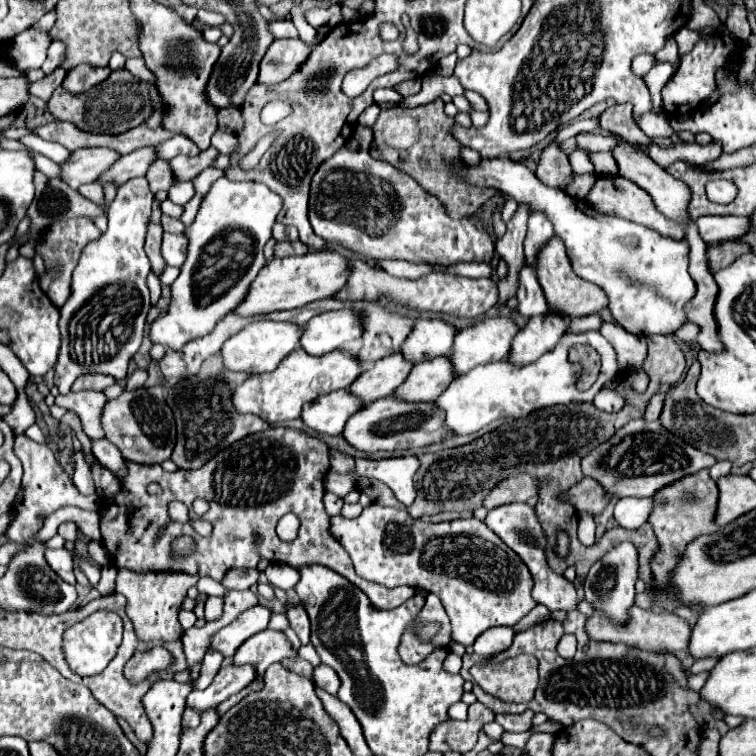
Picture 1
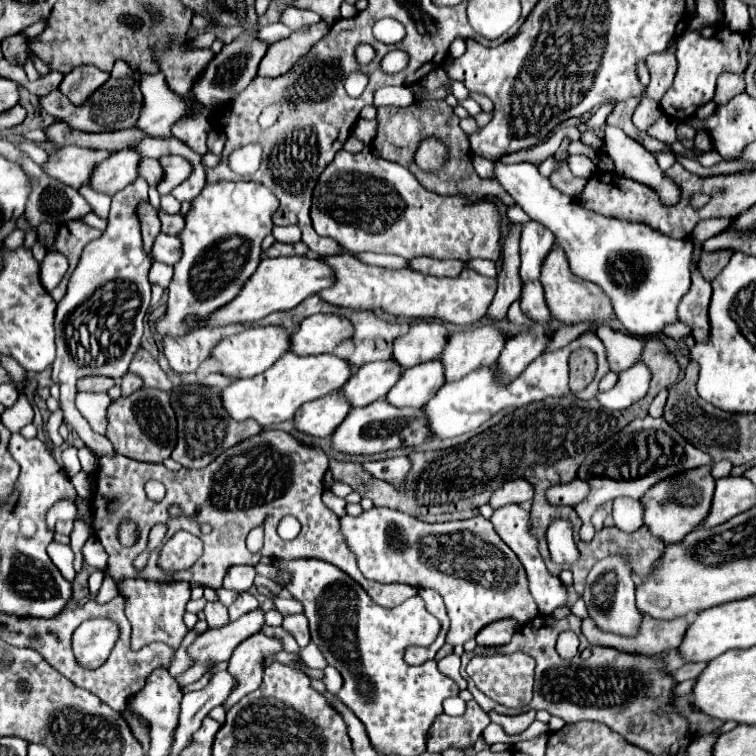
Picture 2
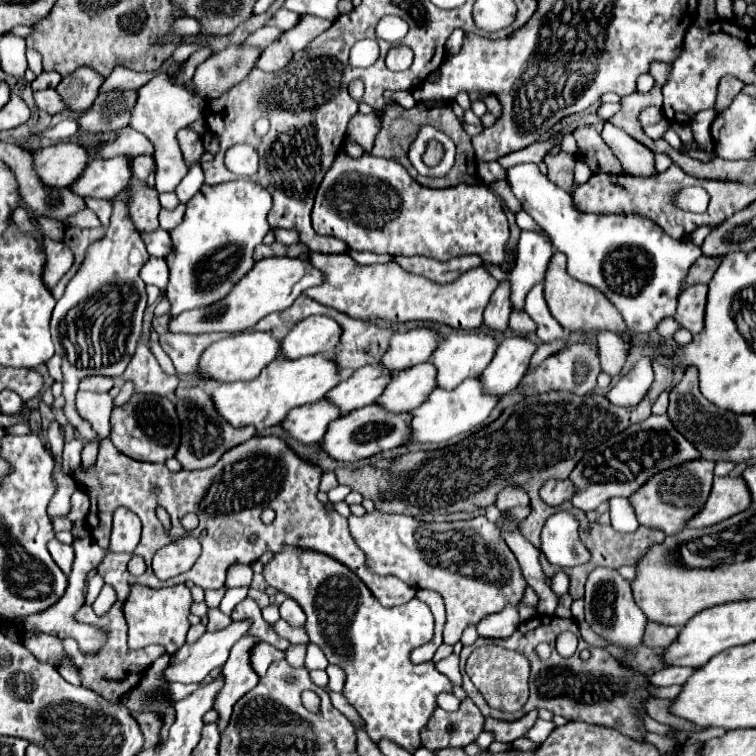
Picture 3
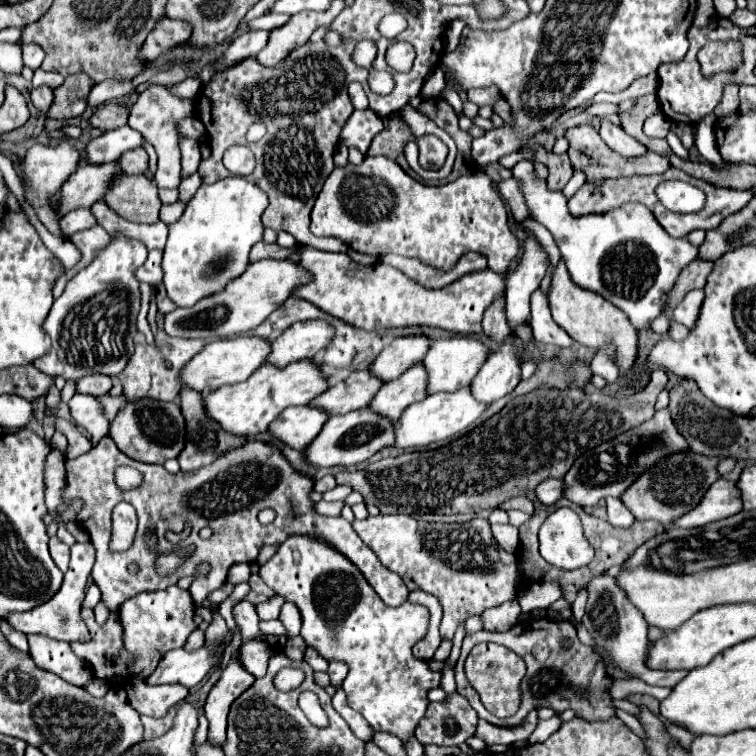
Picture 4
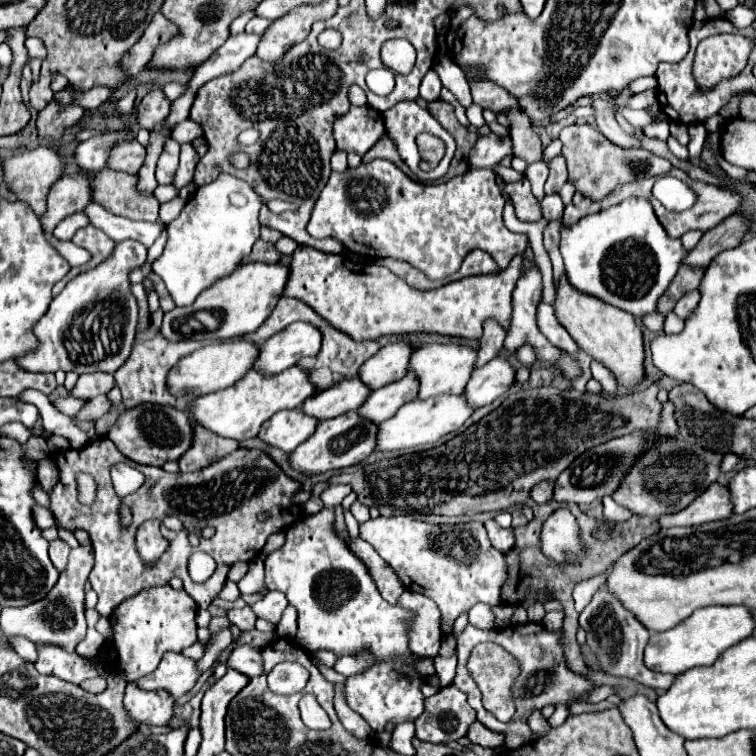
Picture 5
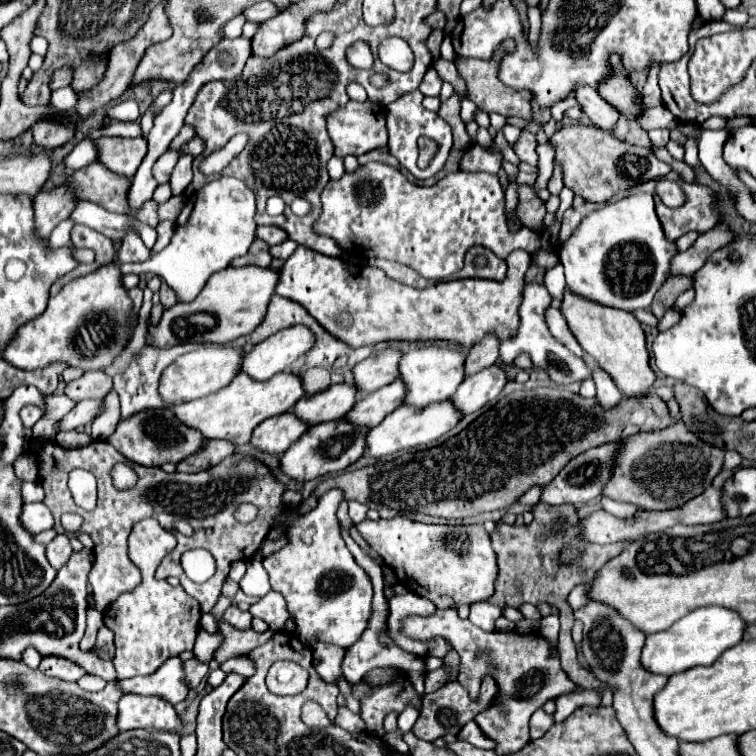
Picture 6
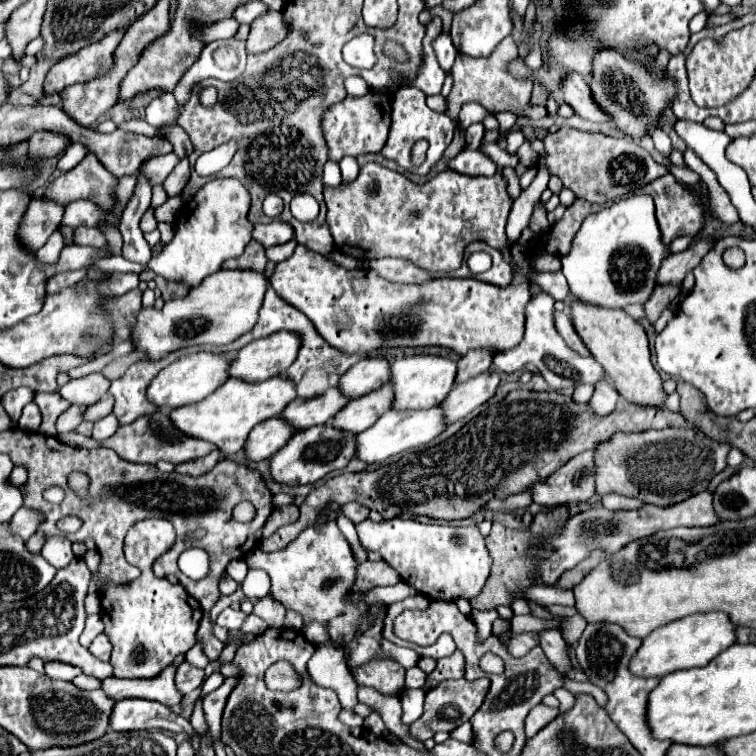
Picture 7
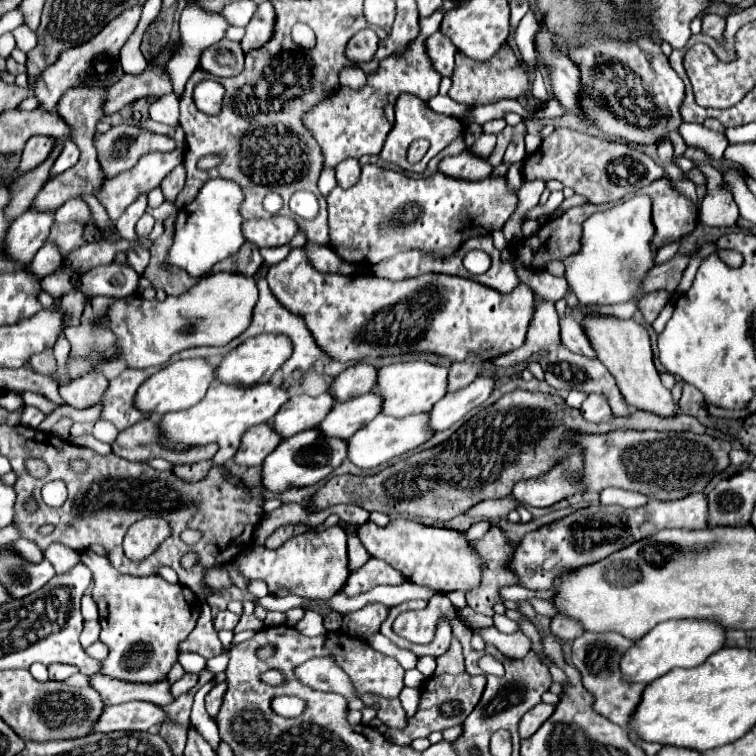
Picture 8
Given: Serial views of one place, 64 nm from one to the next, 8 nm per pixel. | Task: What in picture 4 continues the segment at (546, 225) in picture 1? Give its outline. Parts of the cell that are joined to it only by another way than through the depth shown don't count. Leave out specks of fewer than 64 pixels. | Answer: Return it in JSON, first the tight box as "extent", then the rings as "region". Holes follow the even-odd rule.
{"extent":[504,234,550,328],"region":[[[526,234],[522,242],[524,254],[513,270],[504,272],[506,282],[506,308],[508,308],[508,322],[510,328],[528,322],[528,300],[530,294],[540,286],[546,270],[550,268],[550,258],[536,236]]]}

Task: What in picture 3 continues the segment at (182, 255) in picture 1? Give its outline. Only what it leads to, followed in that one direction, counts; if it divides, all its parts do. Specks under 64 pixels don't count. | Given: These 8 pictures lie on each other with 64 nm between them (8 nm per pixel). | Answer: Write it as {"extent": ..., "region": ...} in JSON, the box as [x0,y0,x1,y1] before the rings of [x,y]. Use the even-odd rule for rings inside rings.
{"extent":[142,228,172,258],"region":[[[158,228],[156,232],[148,234],[148,236],[142,236],[144,242],[146,242],[146,248],[148,248],[148,254],[150,256],[156,256],[156,258],[168,258],[168,254],[172,252],[172,240],[170,240],[170,234],[162,228]]]}

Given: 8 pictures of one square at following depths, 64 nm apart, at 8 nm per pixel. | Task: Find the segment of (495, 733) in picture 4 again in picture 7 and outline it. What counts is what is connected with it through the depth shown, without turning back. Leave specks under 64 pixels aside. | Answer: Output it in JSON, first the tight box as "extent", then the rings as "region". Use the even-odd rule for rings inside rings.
{"extent":[450,704,558,744],"region":[[[544,704],[532,708],[525,720],[525,734],[527,738],[536,736],[546,724],[550,724],[558,716],[558,708],[548,708]],[[466,722],[466,724],[462,724],[460,728],[456,728],[454,732],[450,732],[450,736],[456,738],[456,740],[460,740],[460,742],[474,744],[474,732],[472,732],[472,724],[470,724],[470,722]]]}

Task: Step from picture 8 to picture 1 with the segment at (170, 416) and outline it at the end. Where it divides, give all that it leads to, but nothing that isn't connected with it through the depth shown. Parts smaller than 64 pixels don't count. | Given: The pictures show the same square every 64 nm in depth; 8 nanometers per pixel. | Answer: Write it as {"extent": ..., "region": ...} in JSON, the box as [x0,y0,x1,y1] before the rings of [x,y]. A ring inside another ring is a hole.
{"extent":[234,348,364,424],"region":[[[296,348],[292,354],[288,354],[280,362],[280,366],[274,372],[254,374],[244,384],[236,386],[234,406],[238,412],[256,414],[256,416],[268,420],[270,424],[276,424],[280,420],[282,422],[294,420],[294,418],[300,418],[302,406],[306,402],[312,402],[318,396],[340,390],[340,388],[348,388],[362,372],[364,370],[362,370],[360,360],[340,348],[334,352],[328,352],[324,356],[318,356],[318,358],[310,356],[304,348]]]}

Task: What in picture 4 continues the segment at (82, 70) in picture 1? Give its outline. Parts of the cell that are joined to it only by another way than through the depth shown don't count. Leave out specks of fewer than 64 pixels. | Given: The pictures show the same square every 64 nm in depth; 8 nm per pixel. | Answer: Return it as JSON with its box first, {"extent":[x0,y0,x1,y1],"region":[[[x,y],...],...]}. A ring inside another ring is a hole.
{"extent":[46,72,96,120],"region":[[[84,72],[68,76],[54,90],[56,102],[48,110],[46,116],[48,118],[56,118],[56,120],[70,120],[70,118],[80,116],[86,110],[86,106],[88,106],[88,94],[90,94],[94,84],[96,82],[88,74],[84,74]]]}

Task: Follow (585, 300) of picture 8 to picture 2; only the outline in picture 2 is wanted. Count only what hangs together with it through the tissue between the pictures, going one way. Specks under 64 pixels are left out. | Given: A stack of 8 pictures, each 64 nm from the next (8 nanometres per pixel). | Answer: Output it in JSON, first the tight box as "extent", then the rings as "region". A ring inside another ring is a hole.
{"extent":[492,160,690,334],"region":[[[496,160],[492,178],[504,186],[504,190],[532,220],[540,220],[540,224],[554,232],[556,244],[562,246],[568,256],[572,274],[598,284],[606,292],[618,322],[628,334],[662,334],[668,324],[678,322],[676,308],[682,296],[690,290],[690,238],[674,240],[646,224],[606,218],[586,210],[576,198],[554,188],[530,162],[504,164]]]}

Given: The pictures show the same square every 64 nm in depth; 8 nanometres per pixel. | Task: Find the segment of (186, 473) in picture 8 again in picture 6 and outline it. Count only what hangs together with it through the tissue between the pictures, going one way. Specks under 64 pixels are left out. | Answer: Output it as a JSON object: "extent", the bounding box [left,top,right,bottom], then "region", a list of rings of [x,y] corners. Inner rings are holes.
{"extent":[178,440,234,472],"region":[[[206,440],[204,446],[196,454],[178,462],[178,470],[180,472],[202,472],[206,468],[216,466],[220,460],[224,460],[230,454],[234,454],[234,446],[228,440]]]}

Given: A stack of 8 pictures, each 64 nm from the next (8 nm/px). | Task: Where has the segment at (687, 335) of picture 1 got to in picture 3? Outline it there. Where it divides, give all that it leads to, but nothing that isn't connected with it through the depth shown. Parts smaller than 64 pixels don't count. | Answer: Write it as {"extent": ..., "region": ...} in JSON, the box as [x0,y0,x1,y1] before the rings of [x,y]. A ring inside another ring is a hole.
{"extent":[658,318,682,338],"region":[[[672,318],[672,320],[662,320],[660,326],[658,326],[658,332],[664,336],[664,338],[672,338],[682,326]]]}

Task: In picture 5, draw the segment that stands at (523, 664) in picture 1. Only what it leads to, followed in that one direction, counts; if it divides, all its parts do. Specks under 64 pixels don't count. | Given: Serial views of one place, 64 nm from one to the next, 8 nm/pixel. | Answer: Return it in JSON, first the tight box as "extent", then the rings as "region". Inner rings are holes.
{"extent":[468,642,520,720],"region":[[[484,642],[474,646],[470,658],[468,658],[468,674],[472,676],[472,680],[476,682],[476,686],[482,692],[482,704],[488,712],[492,712],[498,720],[510,720],[516,712],[516,704],[512,700],[512,684],[520,674],[520,664],[518,660],[508,654],[502,646],[494,644],[494,642]]]}

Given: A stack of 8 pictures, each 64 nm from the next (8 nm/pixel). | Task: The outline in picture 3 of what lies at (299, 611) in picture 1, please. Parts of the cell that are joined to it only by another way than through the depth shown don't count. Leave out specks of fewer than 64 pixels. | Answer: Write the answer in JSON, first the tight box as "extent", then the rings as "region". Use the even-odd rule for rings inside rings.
{"extent":[274,620,308,644],"region":[[[278,620],[274,624],[274,628],[276,628],[276,632],[280,632],[280,636],[288,638],[292,644],[308,644],[308,634],[306,634],[304,626],[292,626],[286,620]]]}

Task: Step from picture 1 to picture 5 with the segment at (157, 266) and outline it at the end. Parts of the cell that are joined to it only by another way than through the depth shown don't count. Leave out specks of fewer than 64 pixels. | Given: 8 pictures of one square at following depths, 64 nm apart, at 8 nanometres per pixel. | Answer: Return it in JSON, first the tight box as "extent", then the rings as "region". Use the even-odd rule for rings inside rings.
{"extent":[90,168,160,220],"region":[[[110,168],[90,172],[92,176],[92,196],[108,211],[130,220],[158,220],[160,202],[154,194],[138,192],[138,178],[132,174],[116,172]]]}

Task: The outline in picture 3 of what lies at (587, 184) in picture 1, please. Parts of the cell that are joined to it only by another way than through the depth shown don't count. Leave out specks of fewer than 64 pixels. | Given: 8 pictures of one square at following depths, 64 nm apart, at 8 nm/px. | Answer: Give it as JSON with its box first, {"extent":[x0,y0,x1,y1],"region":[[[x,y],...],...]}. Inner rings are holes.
{"extent":[546,154,578,194],"region":[[[556,154],[556,156],[546,156],[546,164],[548,164],[547,177],[554,184],[558,184],[560,188],[566,188],[570,194],[578,188],[578,184],[572,178],[572,170],[574,170],[574,156],[572,154]]]}

